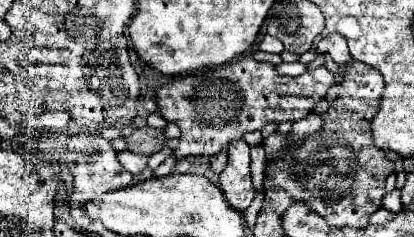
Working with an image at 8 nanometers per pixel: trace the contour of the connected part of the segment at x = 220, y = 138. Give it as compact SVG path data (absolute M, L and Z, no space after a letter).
M246 57L246 59L248 59L250 65L248 67L244 67L244 65L242 67L236 67L236 73L232 73L232 79L234 81L232 79L220 79L216 73L214 75L204 73L204 77L196 77L196 75L182 77L182 79L178 79L174 83L162 85L156 91L156 101L158 101L158 107L160 107L162 117L168 123L178 125L180 131L182 131L180 145L174 149L174 157L176 159L182 159L182 157L188 157L188 155L212 157L218 151L228 149L228 141L232 137L242 137L244 133L262 129L264 125L268 125L272 121L276 121L276 123L282 123L282 121L300 121L308 113L312 113L314 105L322 99L324 91L334 85L334 75L326 67L318 67L318 69L306 71L300 77L282 77L282 75L276 73L276 69L274 69L272 63L256 63L256 67L254 67L252 61L250 61L250 57Z

